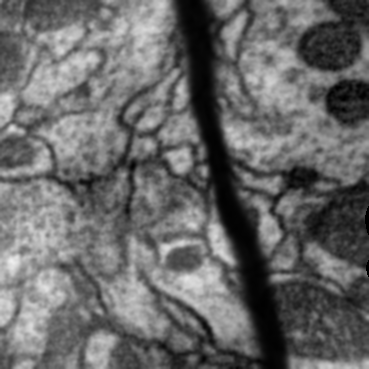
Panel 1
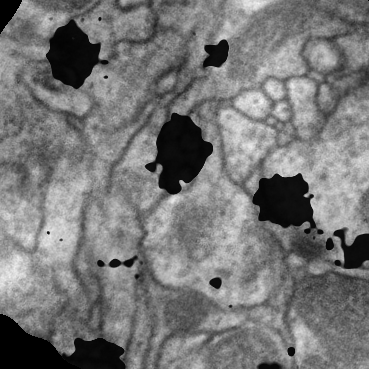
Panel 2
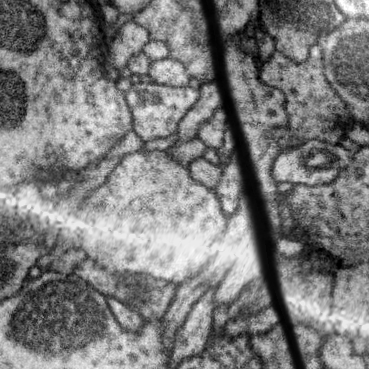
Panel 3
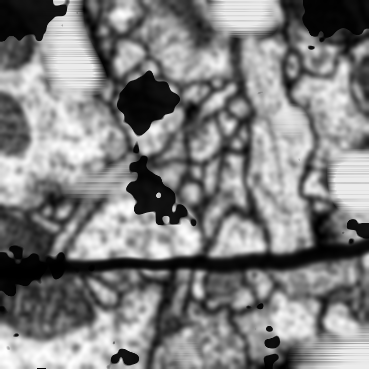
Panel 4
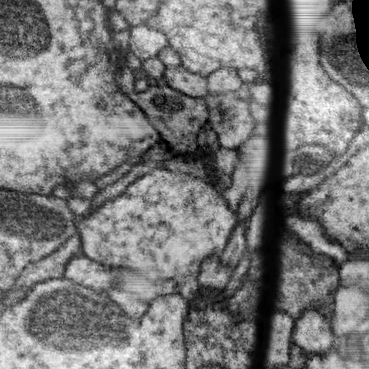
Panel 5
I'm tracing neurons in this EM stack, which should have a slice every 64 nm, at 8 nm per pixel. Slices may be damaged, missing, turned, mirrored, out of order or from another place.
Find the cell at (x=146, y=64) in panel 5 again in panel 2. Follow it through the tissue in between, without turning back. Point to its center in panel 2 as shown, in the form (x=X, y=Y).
(x=280, y=111)

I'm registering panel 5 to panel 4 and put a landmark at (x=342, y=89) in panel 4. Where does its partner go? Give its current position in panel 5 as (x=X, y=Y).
(x=307, y=68)

